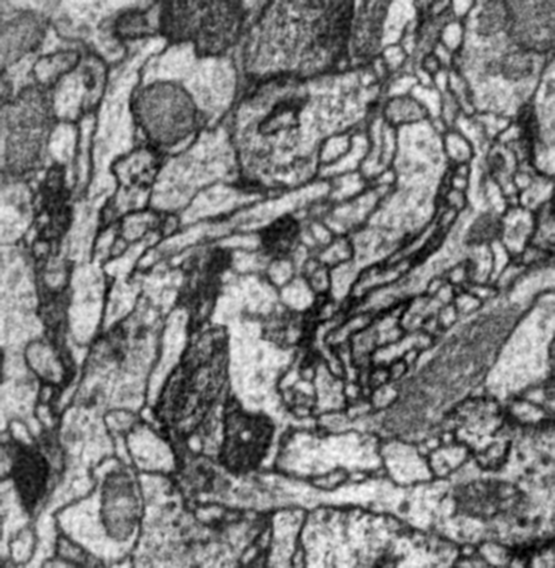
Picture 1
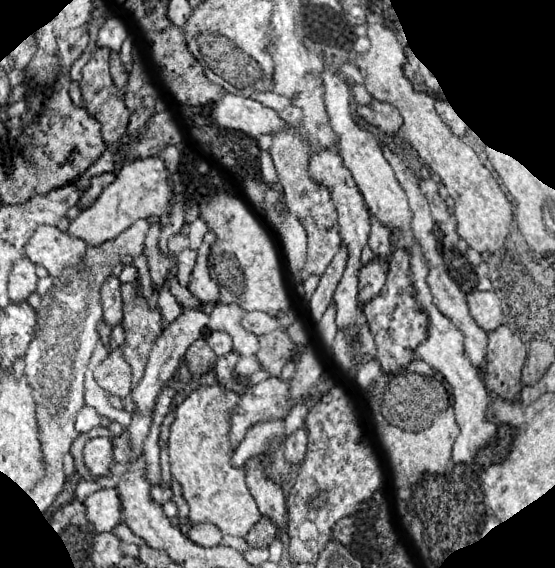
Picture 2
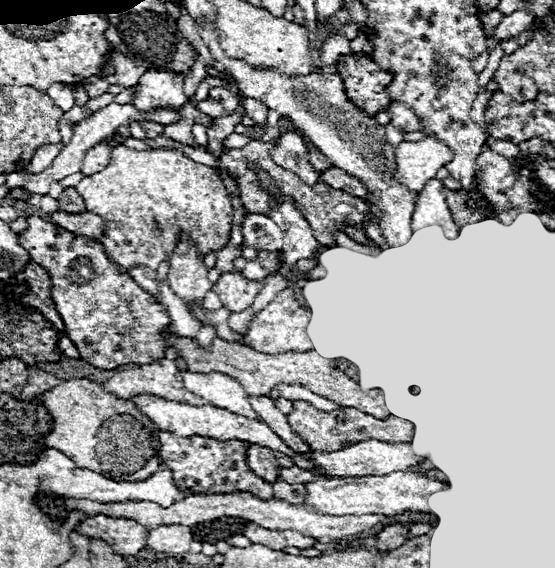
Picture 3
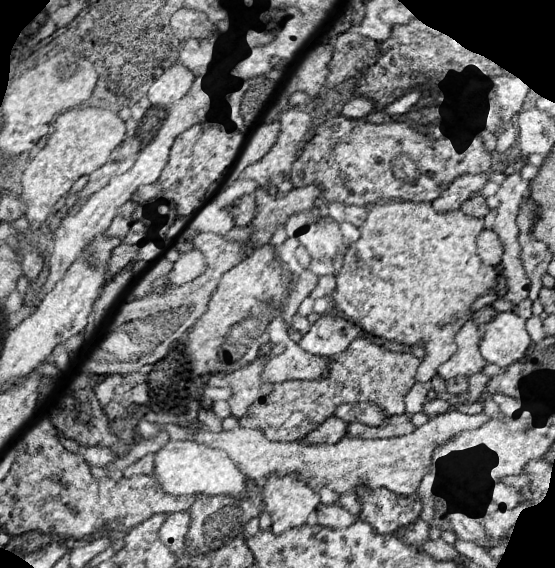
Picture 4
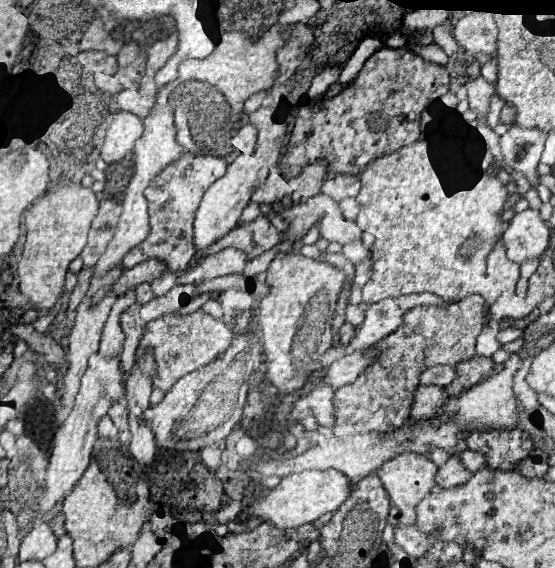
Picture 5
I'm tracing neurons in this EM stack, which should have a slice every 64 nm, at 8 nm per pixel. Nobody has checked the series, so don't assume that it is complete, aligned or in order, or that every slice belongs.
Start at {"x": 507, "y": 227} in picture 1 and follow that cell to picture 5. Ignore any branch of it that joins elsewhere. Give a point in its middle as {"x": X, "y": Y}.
{"x": 528, "y": 238}

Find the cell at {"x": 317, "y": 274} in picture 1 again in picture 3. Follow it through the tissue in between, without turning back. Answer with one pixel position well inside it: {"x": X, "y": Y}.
{"x": 270, "y": 260}

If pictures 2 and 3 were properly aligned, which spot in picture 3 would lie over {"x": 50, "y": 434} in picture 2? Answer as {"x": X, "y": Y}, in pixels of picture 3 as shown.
{"x": 260, "y": 69}

